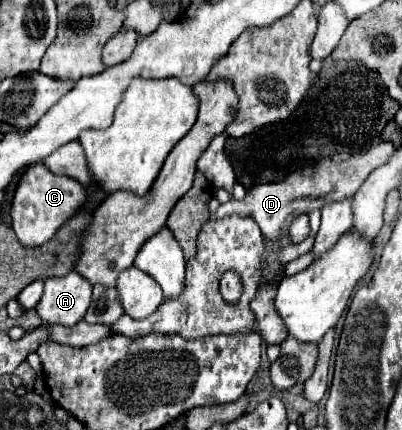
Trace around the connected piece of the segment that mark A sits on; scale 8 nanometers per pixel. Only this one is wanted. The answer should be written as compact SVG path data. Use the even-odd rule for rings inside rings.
M78 272L46 280L44 294L36 306L44 324L74 326L84 318L92 298L92 284Z

